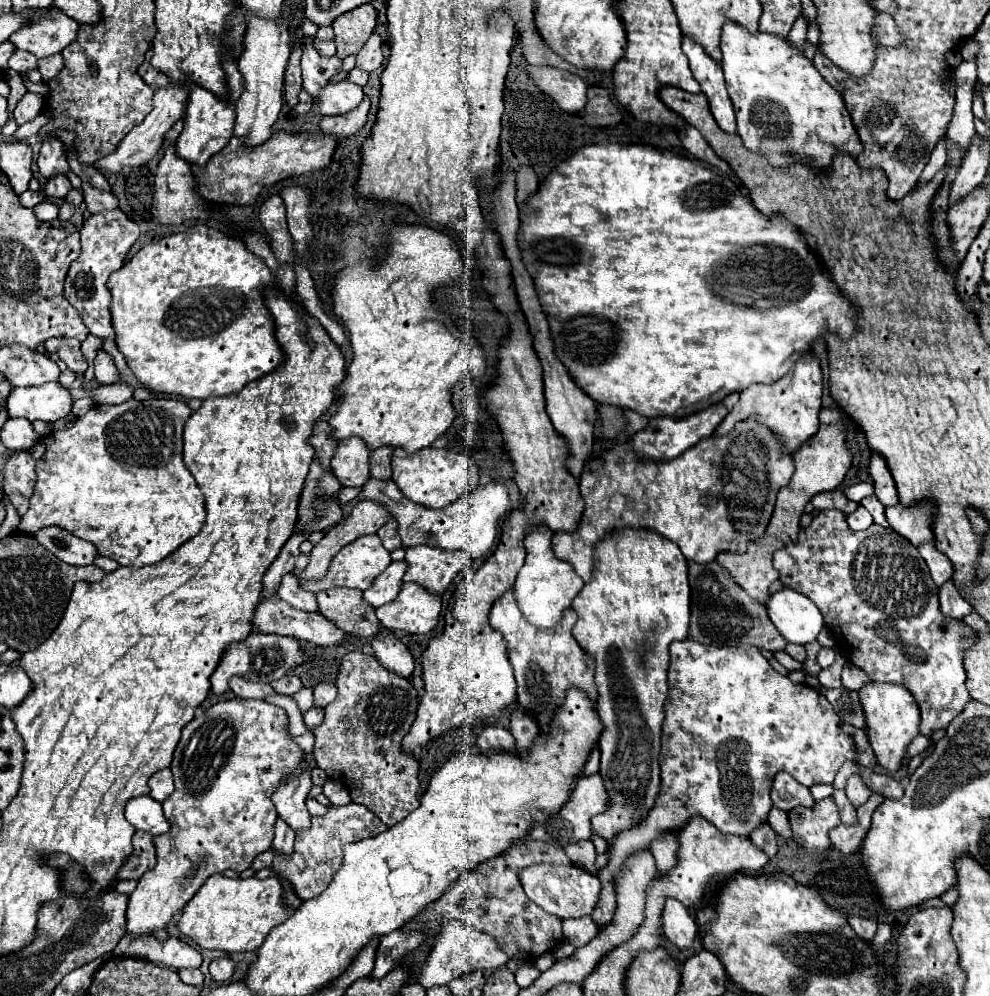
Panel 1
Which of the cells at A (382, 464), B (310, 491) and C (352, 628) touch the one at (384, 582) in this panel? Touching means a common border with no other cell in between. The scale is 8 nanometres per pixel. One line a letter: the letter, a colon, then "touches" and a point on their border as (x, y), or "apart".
A: apart
B: apart
C: touches (367, 602)

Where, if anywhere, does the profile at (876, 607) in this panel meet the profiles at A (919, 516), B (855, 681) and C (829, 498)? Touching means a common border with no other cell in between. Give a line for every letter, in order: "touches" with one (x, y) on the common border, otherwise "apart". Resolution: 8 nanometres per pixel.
A: touches (904, 536)
B: touches (860, 668)
C: touches (835, 508)

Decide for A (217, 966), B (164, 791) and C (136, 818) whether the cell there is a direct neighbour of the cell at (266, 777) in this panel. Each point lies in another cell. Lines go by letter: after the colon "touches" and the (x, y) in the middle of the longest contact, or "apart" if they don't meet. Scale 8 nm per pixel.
A: apart
B: touches (173, 785)
C: touches (166, 820)

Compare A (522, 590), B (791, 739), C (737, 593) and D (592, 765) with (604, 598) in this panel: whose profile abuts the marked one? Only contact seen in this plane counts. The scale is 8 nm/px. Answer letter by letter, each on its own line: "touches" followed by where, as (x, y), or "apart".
A: touches (576, 595)
B: touches (660, 741)
C: touches (690, 599)
D: touches (599, 757)

